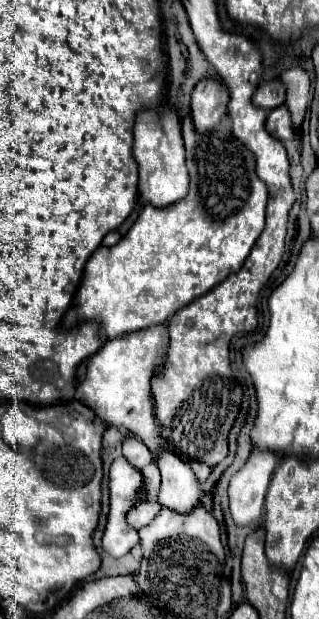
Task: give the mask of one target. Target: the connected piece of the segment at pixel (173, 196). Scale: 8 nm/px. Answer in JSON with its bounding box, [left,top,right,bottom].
[134,103,188,207]

